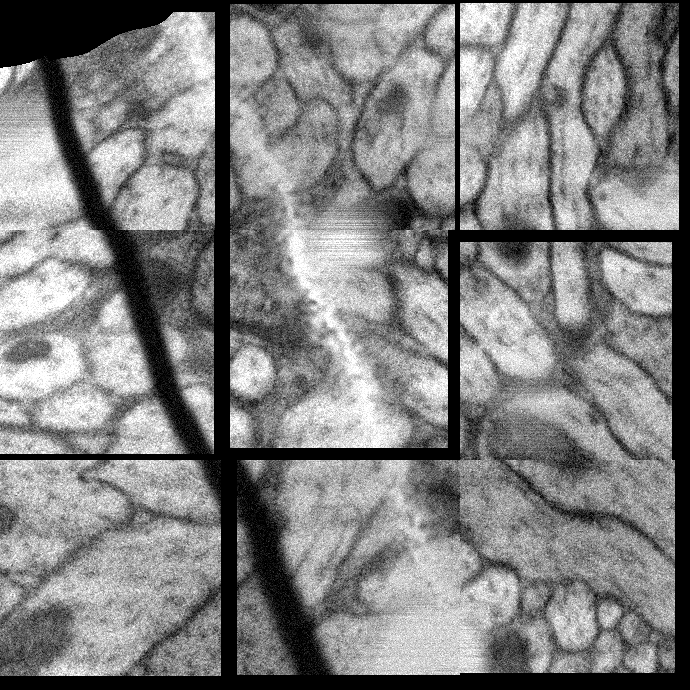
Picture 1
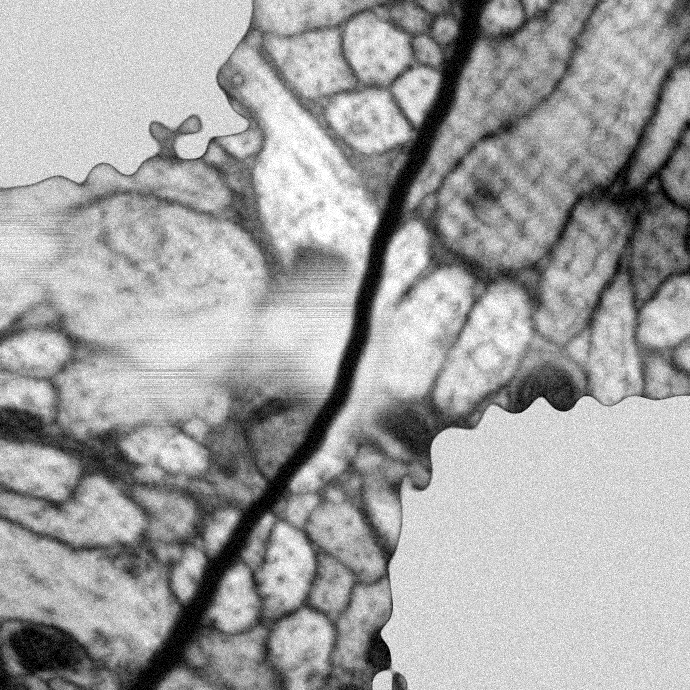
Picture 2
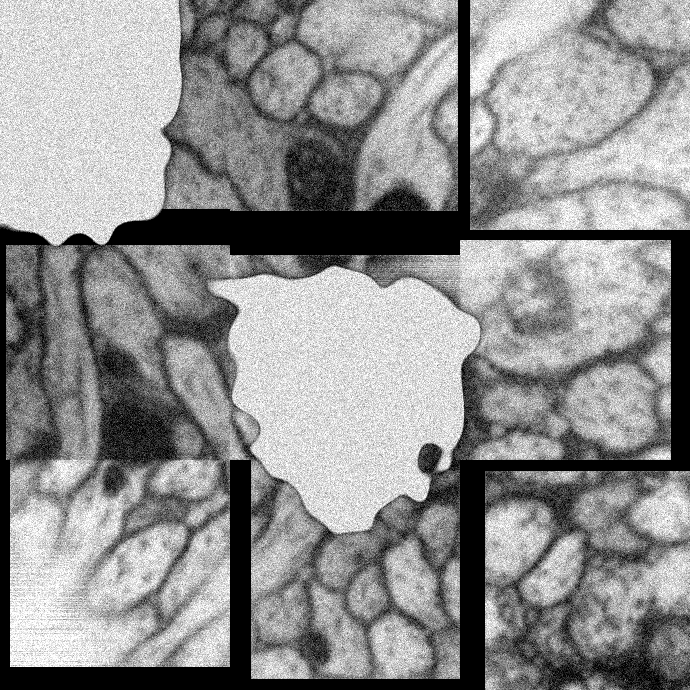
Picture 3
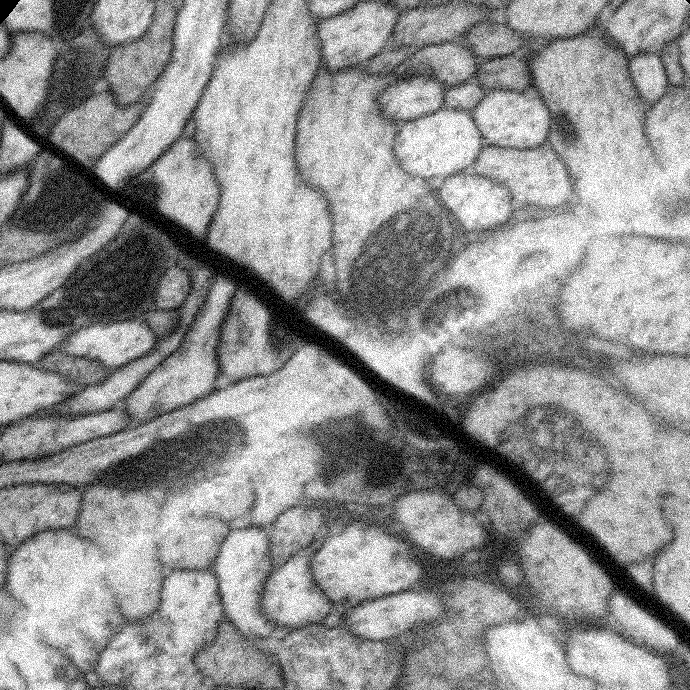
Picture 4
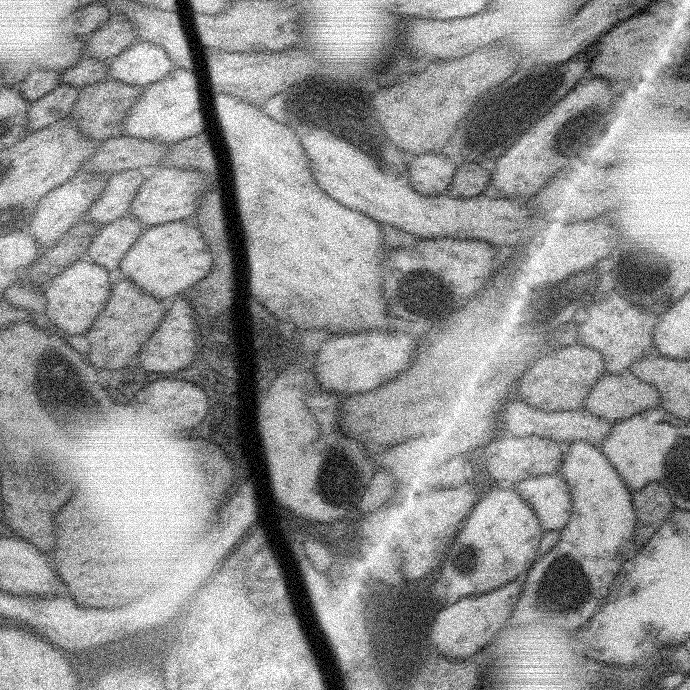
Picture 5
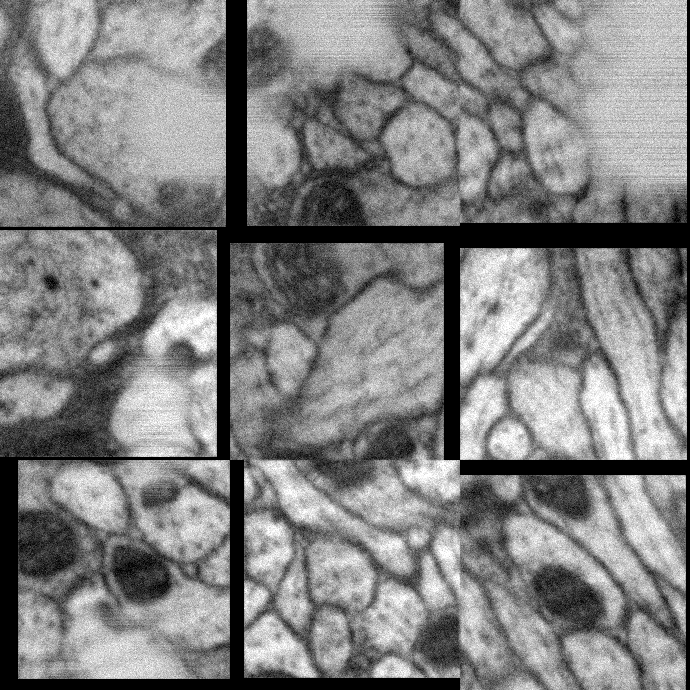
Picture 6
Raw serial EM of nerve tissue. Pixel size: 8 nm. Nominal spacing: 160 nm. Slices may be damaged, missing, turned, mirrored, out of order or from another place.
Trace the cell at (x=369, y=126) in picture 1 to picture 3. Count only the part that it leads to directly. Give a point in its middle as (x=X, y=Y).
(x=208, y=545)

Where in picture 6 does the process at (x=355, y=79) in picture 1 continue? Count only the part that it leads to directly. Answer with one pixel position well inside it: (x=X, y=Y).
(x=390, y=625)

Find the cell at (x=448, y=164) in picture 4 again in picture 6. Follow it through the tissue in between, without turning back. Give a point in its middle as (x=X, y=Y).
(x=421, y=146)

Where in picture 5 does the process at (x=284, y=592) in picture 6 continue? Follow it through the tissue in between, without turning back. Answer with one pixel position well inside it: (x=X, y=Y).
(x=522, y=421)

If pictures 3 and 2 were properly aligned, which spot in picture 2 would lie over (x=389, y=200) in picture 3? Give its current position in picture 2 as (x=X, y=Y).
(x=312, y=227)

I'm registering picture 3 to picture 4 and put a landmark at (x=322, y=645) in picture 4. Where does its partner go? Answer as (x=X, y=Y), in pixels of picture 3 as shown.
(x=538, y=623)

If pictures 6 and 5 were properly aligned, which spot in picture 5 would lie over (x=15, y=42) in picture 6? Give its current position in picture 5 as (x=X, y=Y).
(x=37, y=637)

